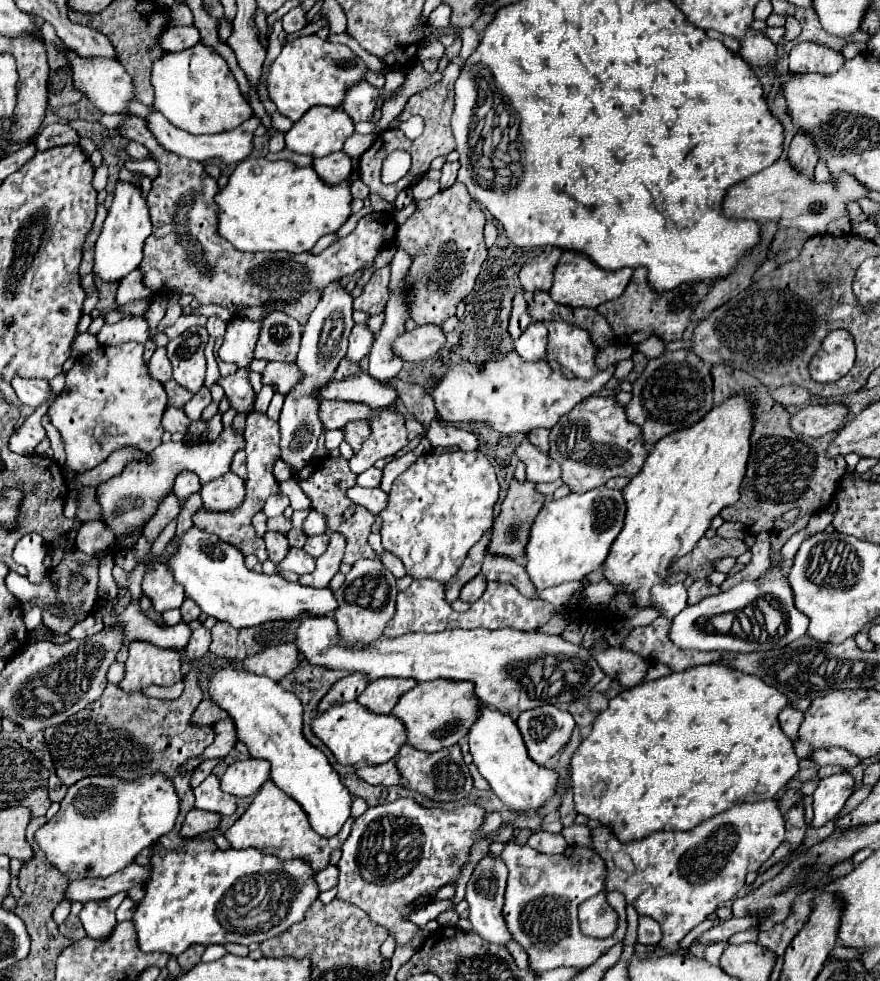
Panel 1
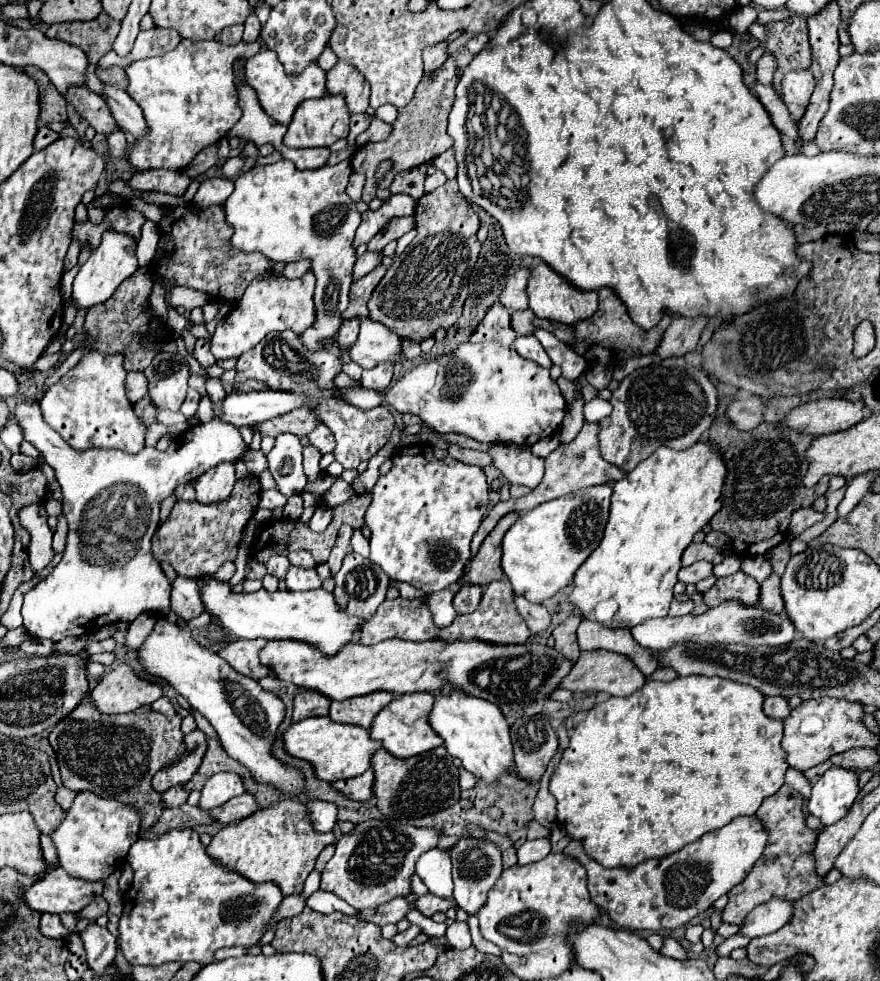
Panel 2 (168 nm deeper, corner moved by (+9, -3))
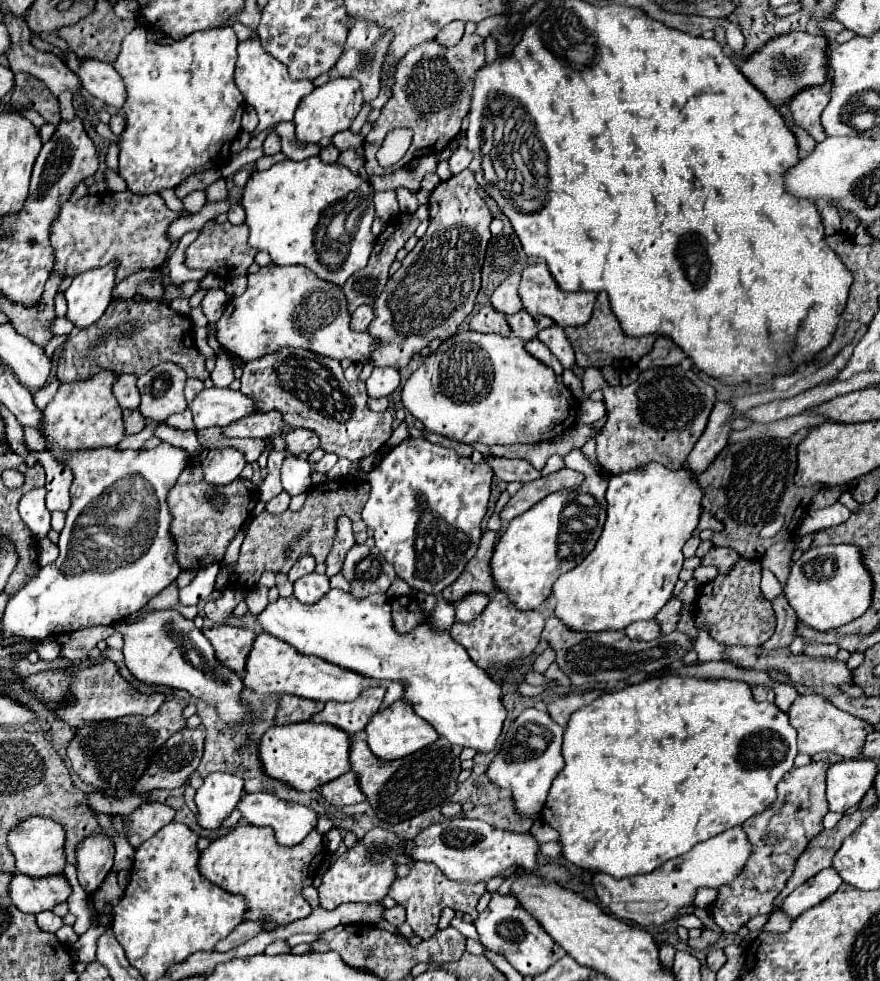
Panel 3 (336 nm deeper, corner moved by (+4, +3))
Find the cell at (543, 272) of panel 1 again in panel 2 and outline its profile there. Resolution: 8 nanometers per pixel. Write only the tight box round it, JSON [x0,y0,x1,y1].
[499,268,531,310]

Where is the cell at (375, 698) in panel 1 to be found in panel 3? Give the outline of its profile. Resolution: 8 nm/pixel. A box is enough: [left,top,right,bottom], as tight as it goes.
[310,686,386,734]

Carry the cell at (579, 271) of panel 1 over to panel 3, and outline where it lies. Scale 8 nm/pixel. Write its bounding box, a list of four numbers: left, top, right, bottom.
[518,262,596,328]

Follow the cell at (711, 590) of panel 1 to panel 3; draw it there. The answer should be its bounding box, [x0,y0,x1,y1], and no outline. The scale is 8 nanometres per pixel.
[654,598,682,636]

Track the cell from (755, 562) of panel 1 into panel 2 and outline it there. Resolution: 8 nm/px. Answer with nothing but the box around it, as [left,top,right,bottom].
[703,572,759,606]

